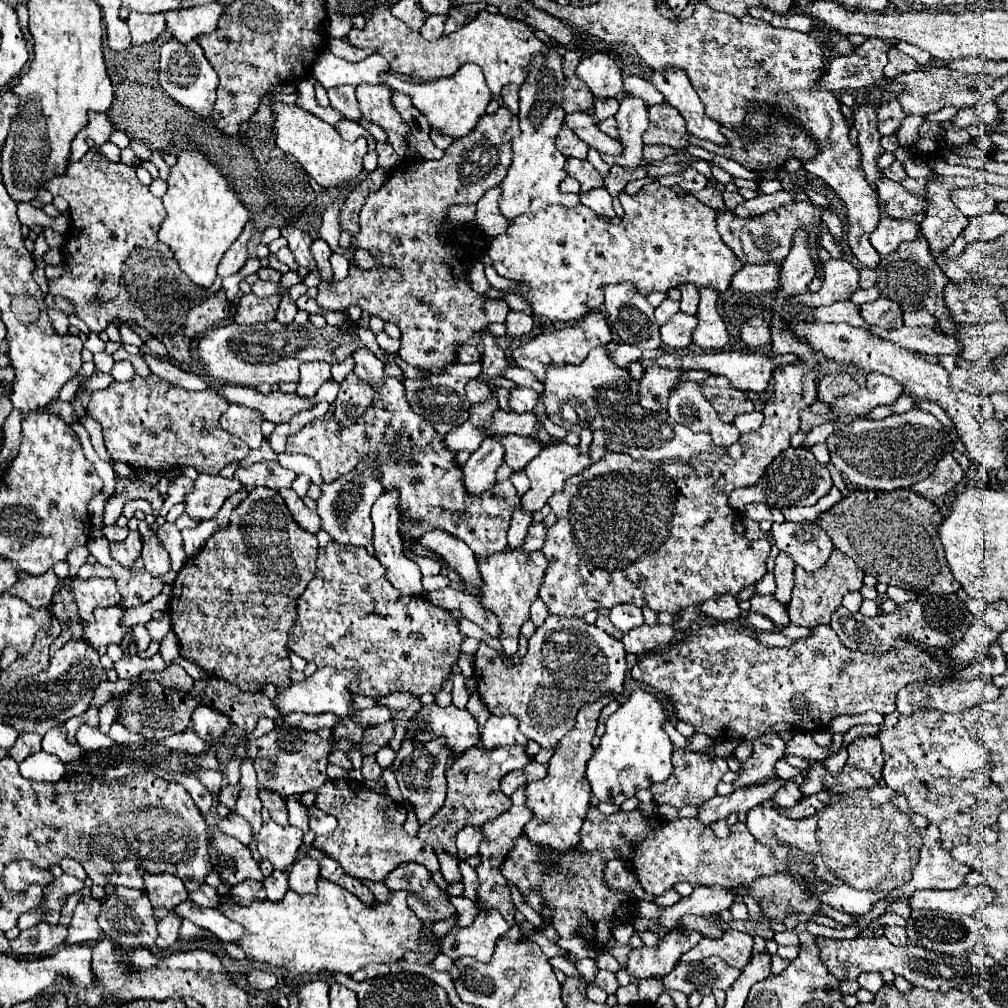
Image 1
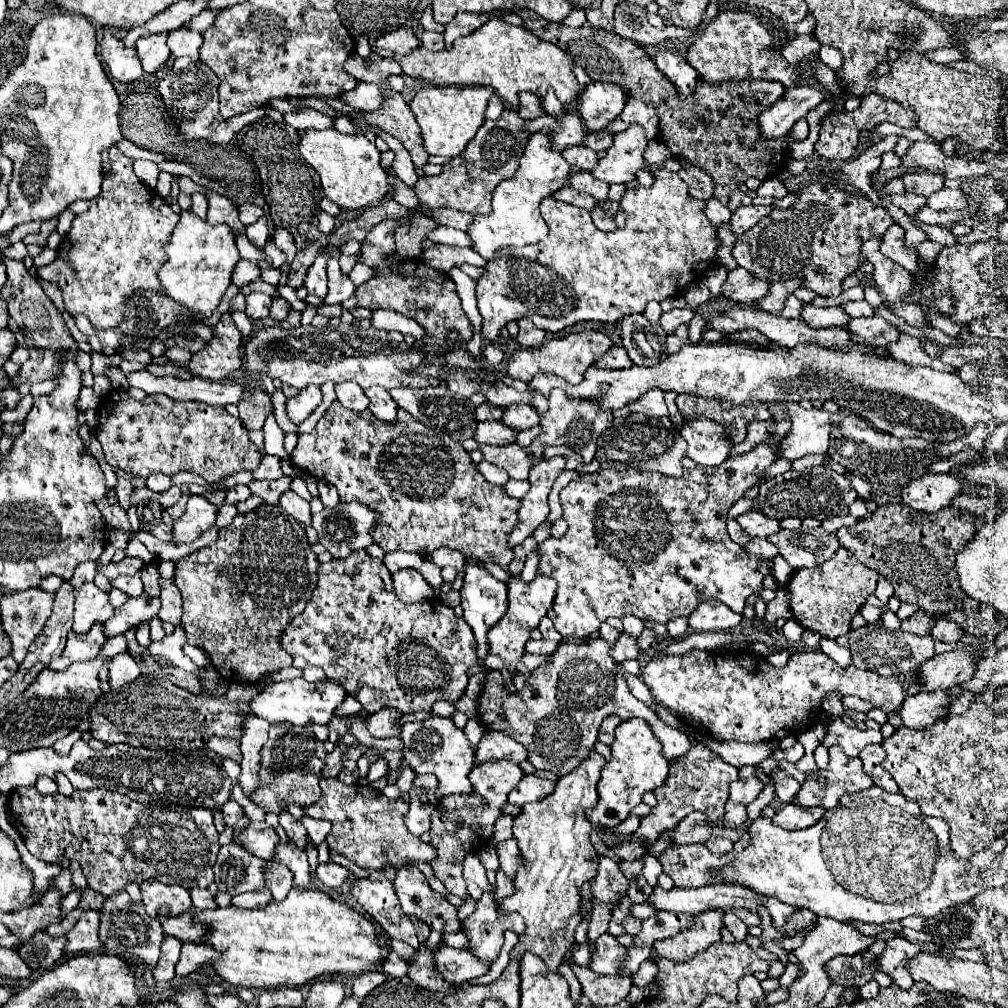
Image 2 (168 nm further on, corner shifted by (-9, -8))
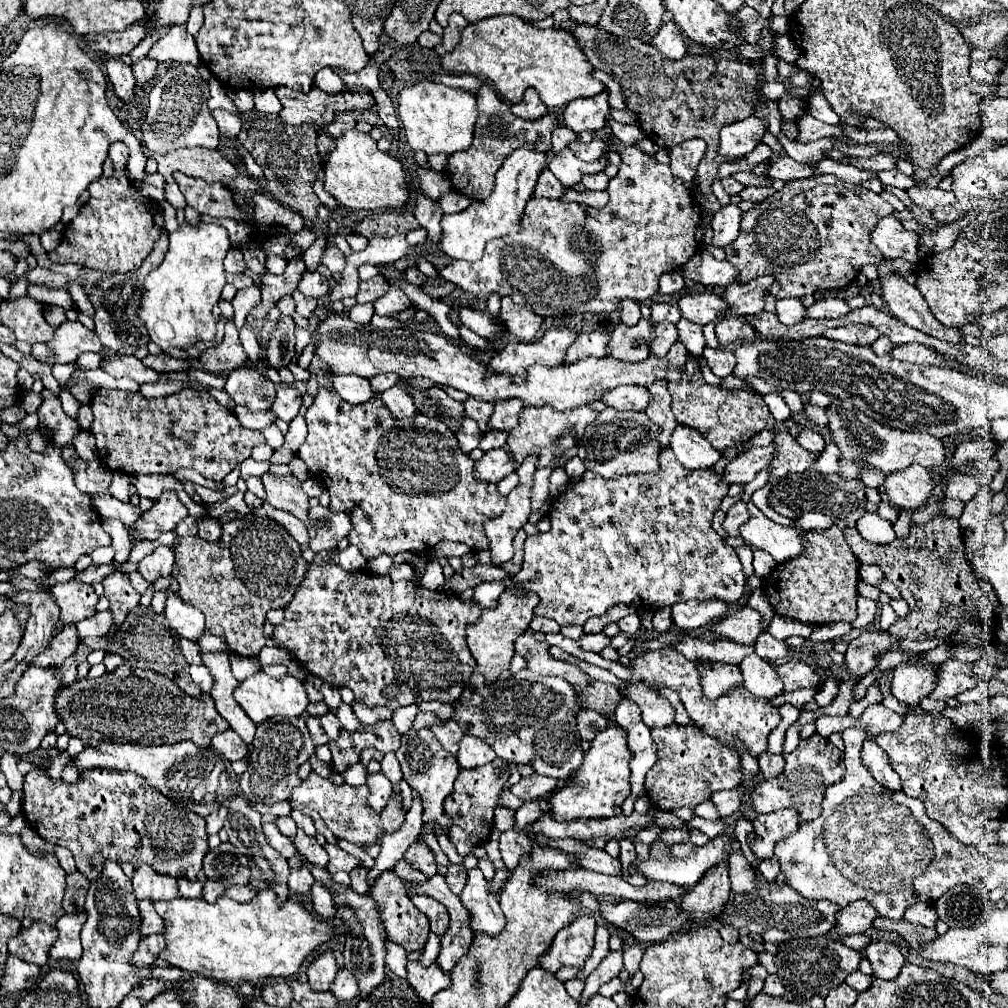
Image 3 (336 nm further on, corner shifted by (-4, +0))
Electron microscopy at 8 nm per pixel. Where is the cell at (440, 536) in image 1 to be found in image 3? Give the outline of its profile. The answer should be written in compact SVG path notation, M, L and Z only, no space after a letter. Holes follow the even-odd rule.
M484 582L484 584L478 584L474 588L474 602L484 610L484 608L496 608L498 604L498 598L500 594L504 592L504 584L502 582Z

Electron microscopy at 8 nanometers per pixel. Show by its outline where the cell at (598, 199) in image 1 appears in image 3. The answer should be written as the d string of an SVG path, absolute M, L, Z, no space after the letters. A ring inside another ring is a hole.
M544 168L544 172L538 178L534 196L538 198L560 198L566 192L566 188L562 188L562 184L558 184L558 178L552 176L552 172L548 168Z

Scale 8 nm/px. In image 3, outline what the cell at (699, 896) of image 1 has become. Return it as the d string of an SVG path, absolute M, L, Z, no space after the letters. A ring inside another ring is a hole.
M624 946L620 950L610 950L608 956L600 962L600 966L586 978L586 988L582 992L582 998L580 1002L588 1000L592 994L598 992L598 988L602 984L606 984L608 980L612 980L614 976L618 976L618 972L624 968L624 960L622 960L622 954L624 954Z

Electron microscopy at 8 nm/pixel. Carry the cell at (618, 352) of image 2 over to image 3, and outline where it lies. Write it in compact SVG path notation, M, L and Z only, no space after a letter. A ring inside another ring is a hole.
M582 332L576 338L576 342L568 348L568 354L566 354L564 362L570 364L570 362L576 362L576 360L586 358L586 356L604 356L606 348L608 348L608 342L610 342L610 334Z

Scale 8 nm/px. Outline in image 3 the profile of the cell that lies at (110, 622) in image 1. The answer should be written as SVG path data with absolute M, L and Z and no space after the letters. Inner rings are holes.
M74 624L64 626L48 644L48 648L44 652L40 652L32 664L40 666L40 668L56 668L60 666L60 662L64 662L68 656L72 656L80 646L78 640L78 630Z

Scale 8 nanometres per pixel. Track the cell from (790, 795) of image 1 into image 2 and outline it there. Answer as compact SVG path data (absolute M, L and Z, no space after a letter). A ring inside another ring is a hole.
M773 768L771 778L775 782L775 794L781 798L781 802L791 802L791 796L795 796L795 792L801 788L801 784L781 768Z

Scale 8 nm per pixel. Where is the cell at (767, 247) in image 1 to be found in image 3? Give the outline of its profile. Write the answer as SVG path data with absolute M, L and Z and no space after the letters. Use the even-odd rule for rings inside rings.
M832 174L792 180L744 214L738 238L724 248L726 260L738 268L738 284L772 274L776 284L770 294L776 298L844 288L856 280L864 264L882 262L884 256L872 244L870 234L878 220L892 212L894 208L880 194Z

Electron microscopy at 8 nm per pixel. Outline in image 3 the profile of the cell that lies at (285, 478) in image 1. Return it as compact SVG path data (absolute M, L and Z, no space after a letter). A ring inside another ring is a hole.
M248 476L248 478L244 478L244 480L246 480L246 486L248 486L248 490L250 490L252 494L256 494L256 496L262 498L262 500L266 500L266 490L264 490L262 478L258 478L258 476Z

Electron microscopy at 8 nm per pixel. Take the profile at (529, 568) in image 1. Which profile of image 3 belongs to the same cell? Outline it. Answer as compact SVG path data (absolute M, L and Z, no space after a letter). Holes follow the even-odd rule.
M510 586L502 592L498 608L482 610L480 622L470 624L466 628L468 648L478 662L478 666L476 666L478 672L482 672L486 676L486 682L494 682L504 670L510 668L510 662L512 662L512 656L514 656L514 642L528 628L532 614L534 614L534 606L538 606L536 594L524 590L522 586Z

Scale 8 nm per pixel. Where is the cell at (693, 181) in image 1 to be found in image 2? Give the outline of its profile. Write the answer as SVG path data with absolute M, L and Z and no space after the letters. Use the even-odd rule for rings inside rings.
M687 166L679 170L679 176L689 186L689 194L699 200L709 200L713 196L713 180L701 166Z

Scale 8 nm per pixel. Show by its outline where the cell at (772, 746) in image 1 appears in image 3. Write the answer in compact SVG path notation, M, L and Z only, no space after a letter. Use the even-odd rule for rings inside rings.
M736 788L714 792L712 802L714 802L716 810L720 812L720 816L730 816L740 808L740 794L738 794Z

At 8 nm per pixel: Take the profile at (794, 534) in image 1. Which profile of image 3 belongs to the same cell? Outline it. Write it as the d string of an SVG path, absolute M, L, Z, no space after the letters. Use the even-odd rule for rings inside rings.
M752 502L748 504L748 512L750 520L740 528L740 536L750 542L752 548L772 554L776 564L792 560L806 550L806 530L772 522Z

